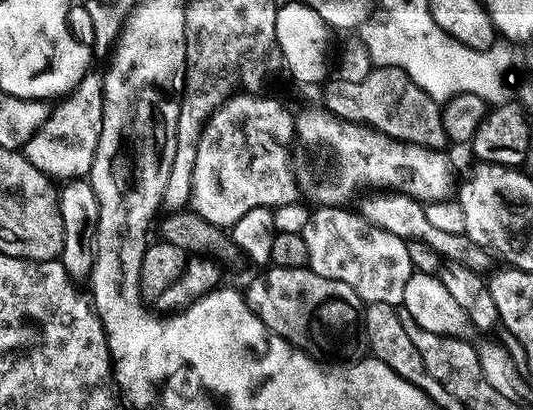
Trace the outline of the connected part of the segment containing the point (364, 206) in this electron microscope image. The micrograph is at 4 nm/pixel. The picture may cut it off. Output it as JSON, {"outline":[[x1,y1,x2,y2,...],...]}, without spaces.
{"outline":[[390,188,380,189,378,192,367,192,357,205,357,213,369,224,377,228,385,228,385,232,393,232,393,236,404,239,407,242,421,241,429,244,440,257,448,263,467,267,478,272,485,271,491,260,490,253,477,245,467,234,457,234,439,231,438,227,426,218,423,211,424,203,411,198,407,194,400,194]]}

